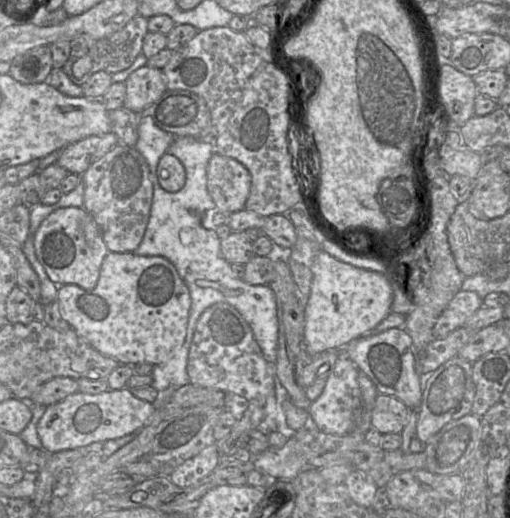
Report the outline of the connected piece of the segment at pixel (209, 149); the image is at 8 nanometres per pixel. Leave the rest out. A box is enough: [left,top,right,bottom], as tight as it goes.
[109,107,278,391]

